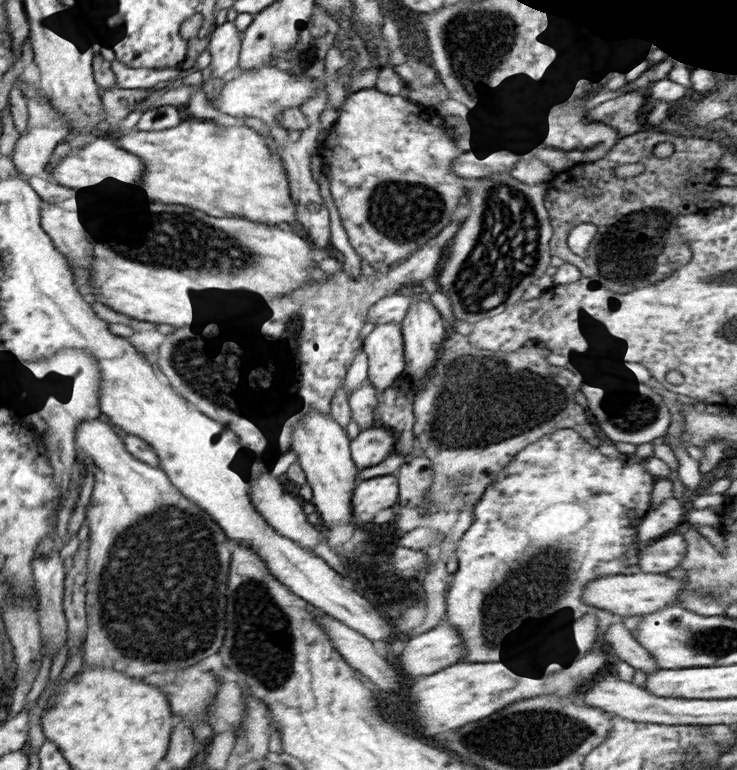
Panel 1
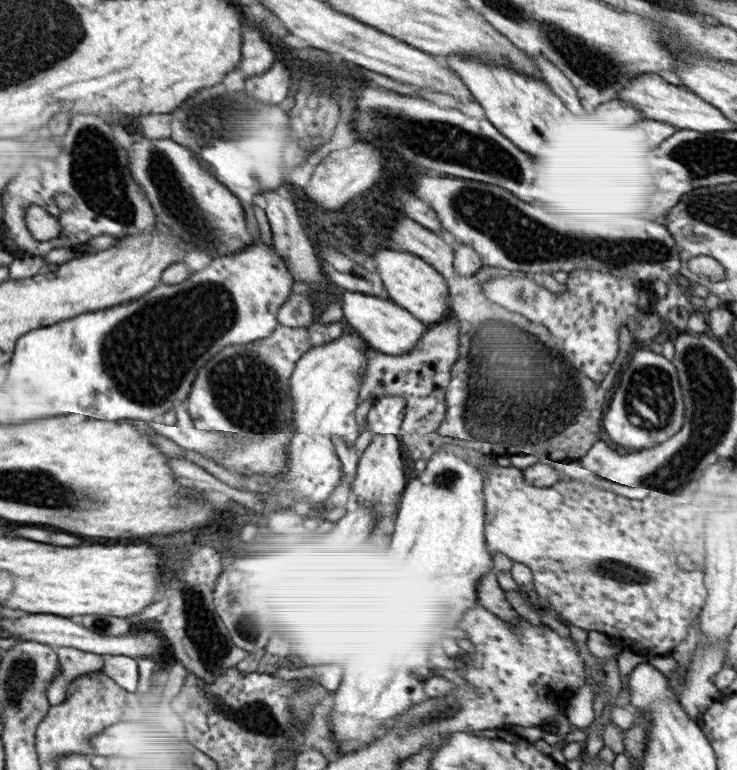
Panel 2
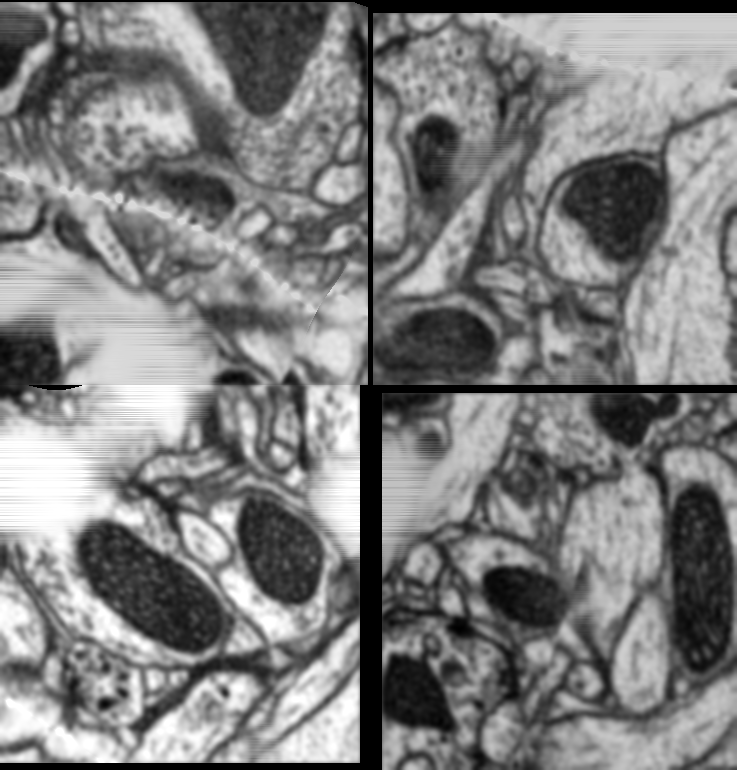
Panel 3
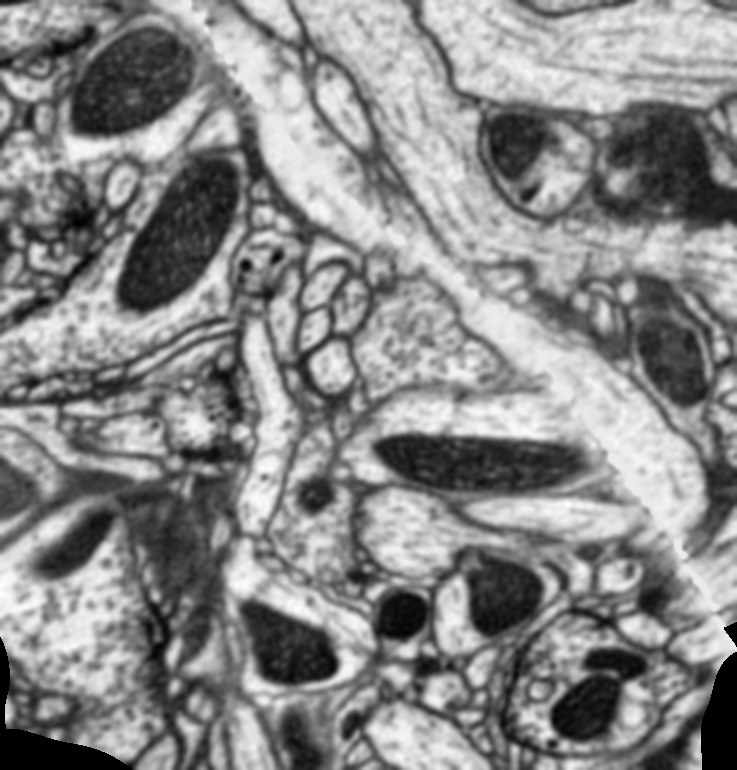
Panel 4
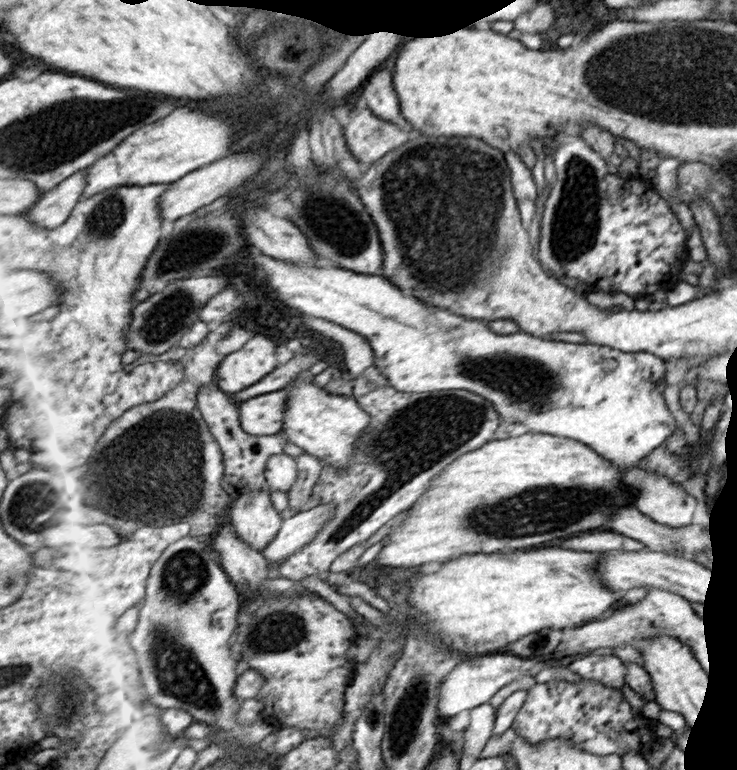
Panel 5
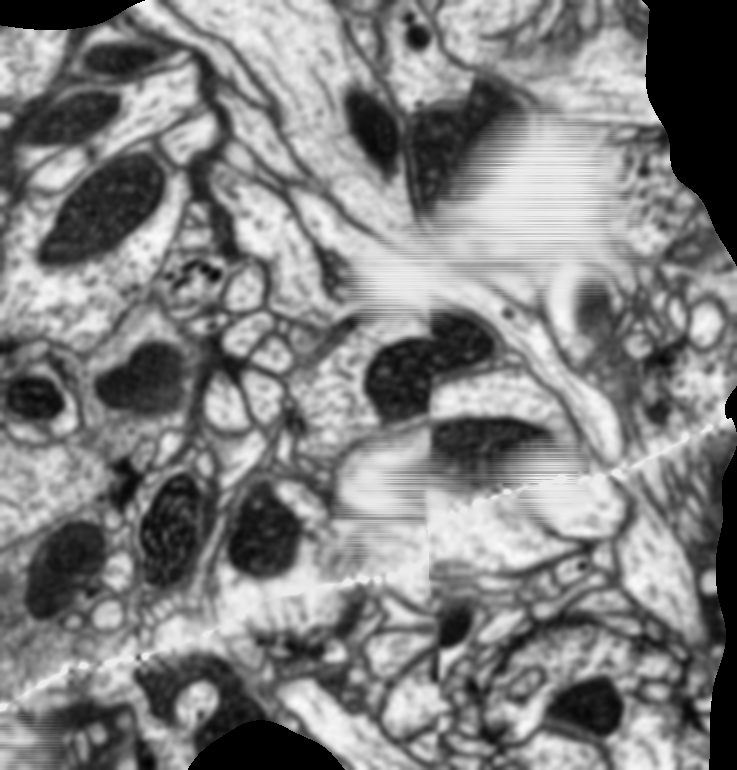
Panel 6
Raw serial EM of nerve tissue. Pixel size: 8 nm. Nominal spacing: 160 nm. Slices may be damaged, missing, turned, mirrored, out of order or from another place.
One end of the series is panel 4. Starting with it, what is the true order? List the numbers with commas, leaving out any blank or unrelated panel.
4, 3, 6, 1, 5, 2

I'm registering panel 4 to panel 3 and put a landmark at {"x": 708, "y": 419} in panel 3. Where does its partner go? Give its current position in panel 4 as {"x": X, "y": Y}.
{"x": 343, "y": 436}

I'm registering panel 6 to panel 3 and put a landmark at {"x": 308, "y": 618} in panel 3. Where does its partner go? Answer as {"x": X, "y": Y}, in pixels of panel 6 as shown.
{"x": 143, "y": 89}

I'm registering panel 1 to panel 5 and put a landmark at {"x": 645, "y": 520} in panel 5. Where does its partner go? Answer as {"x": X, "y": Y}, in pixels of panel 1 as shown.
{"x": 37, "y": 204}

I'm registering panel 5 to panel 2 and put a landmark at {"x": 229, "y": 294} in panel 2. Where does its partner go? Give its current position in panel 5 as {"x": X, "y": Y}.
{"x": 454, "y": 358}

